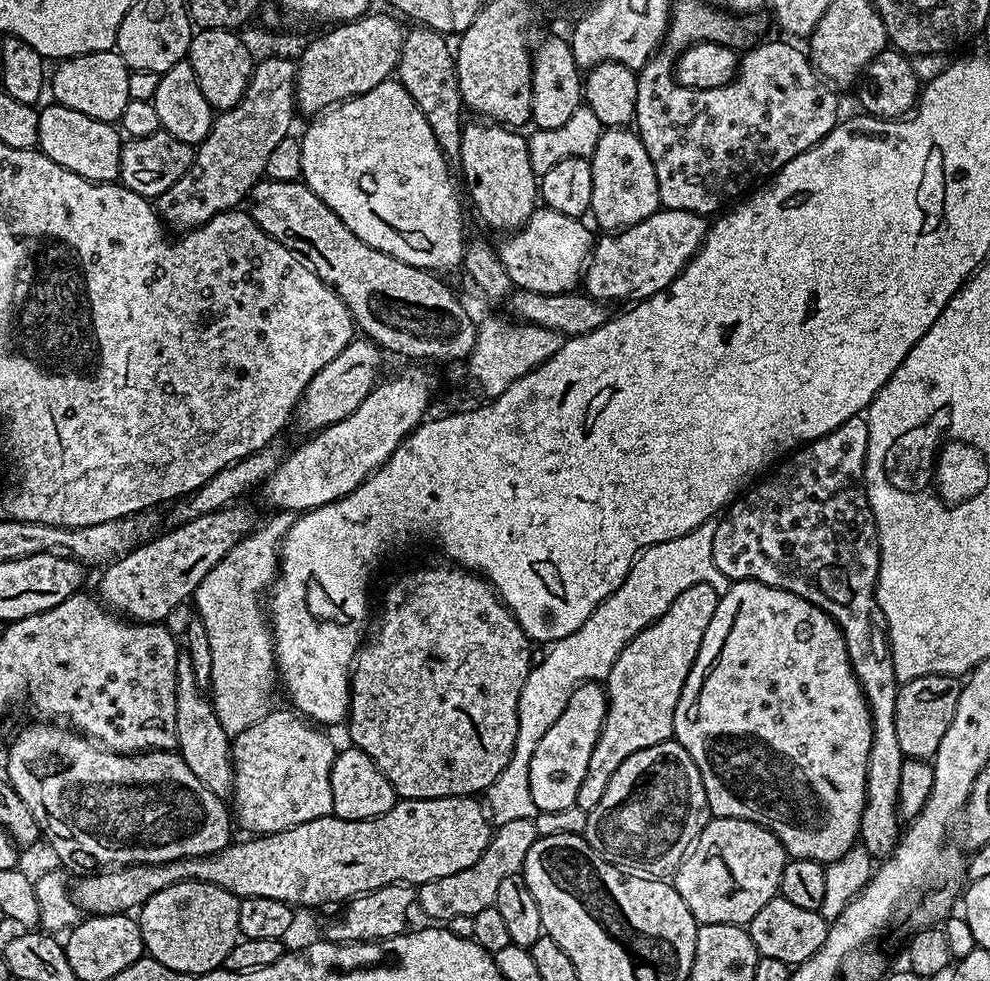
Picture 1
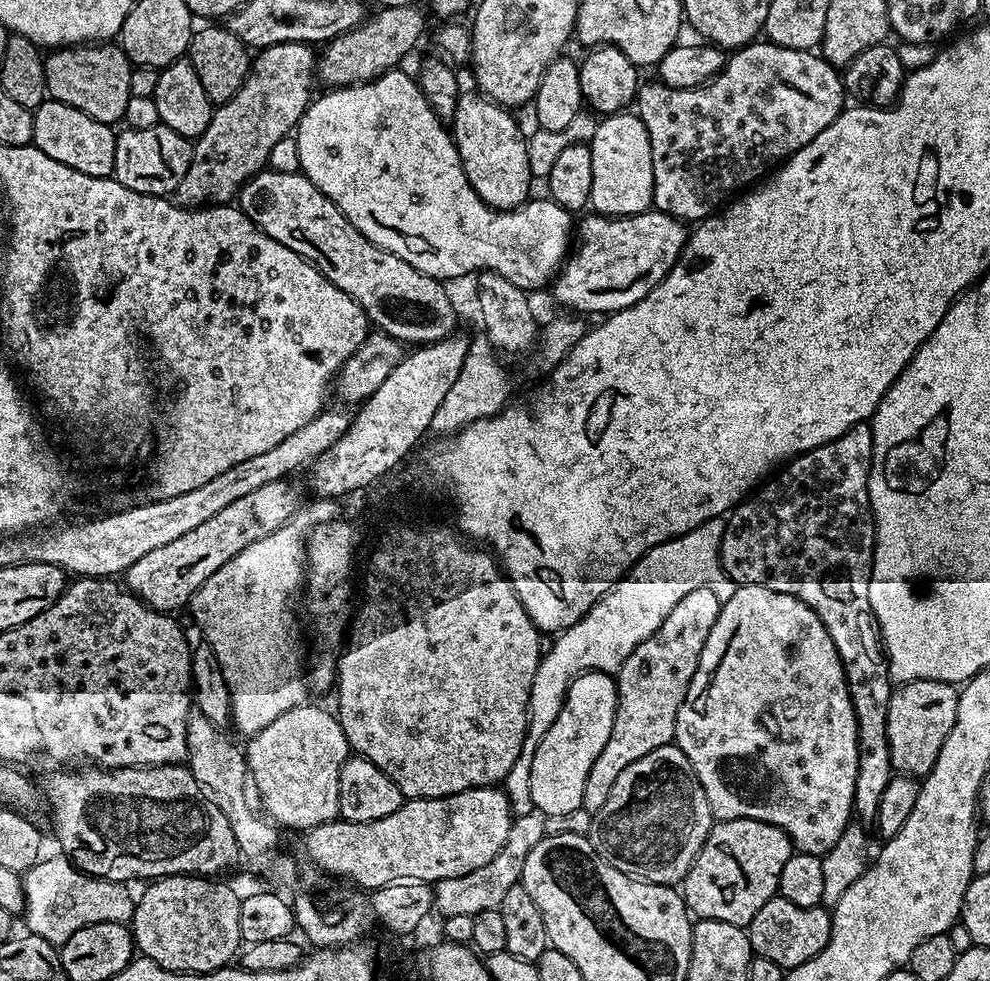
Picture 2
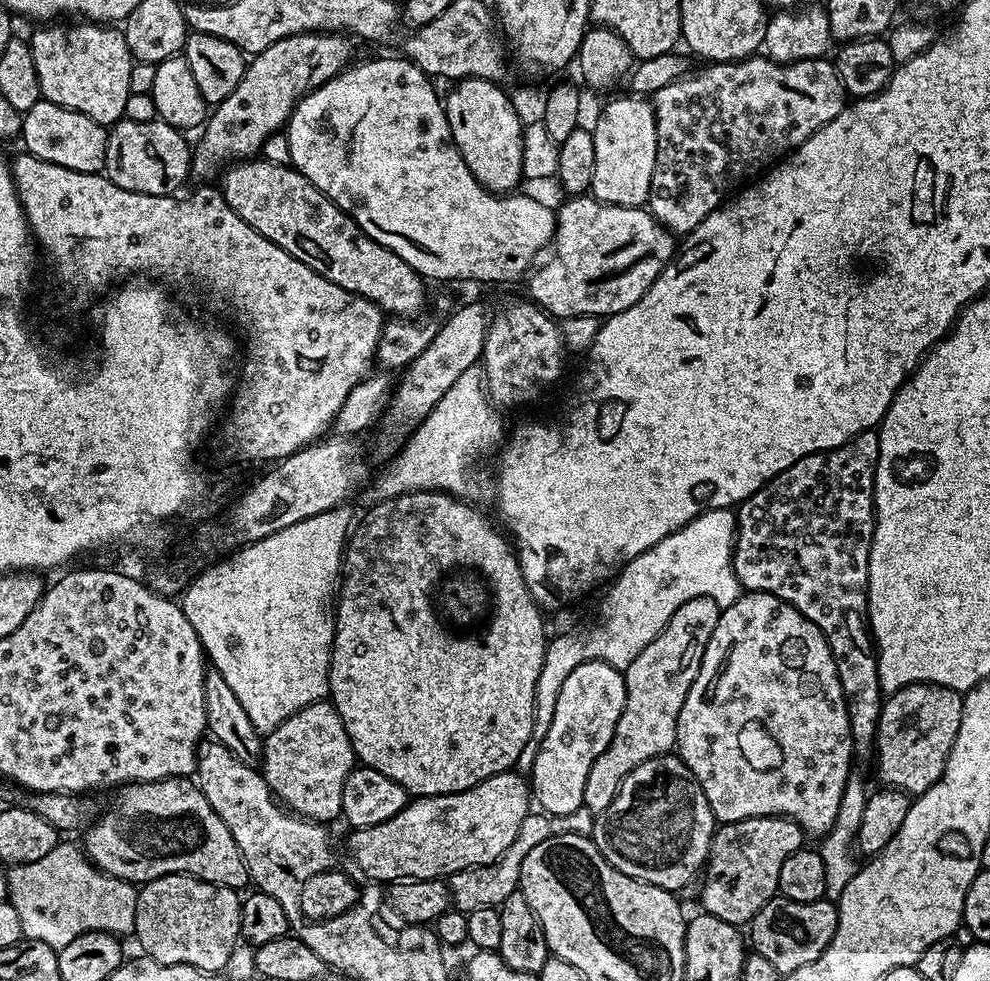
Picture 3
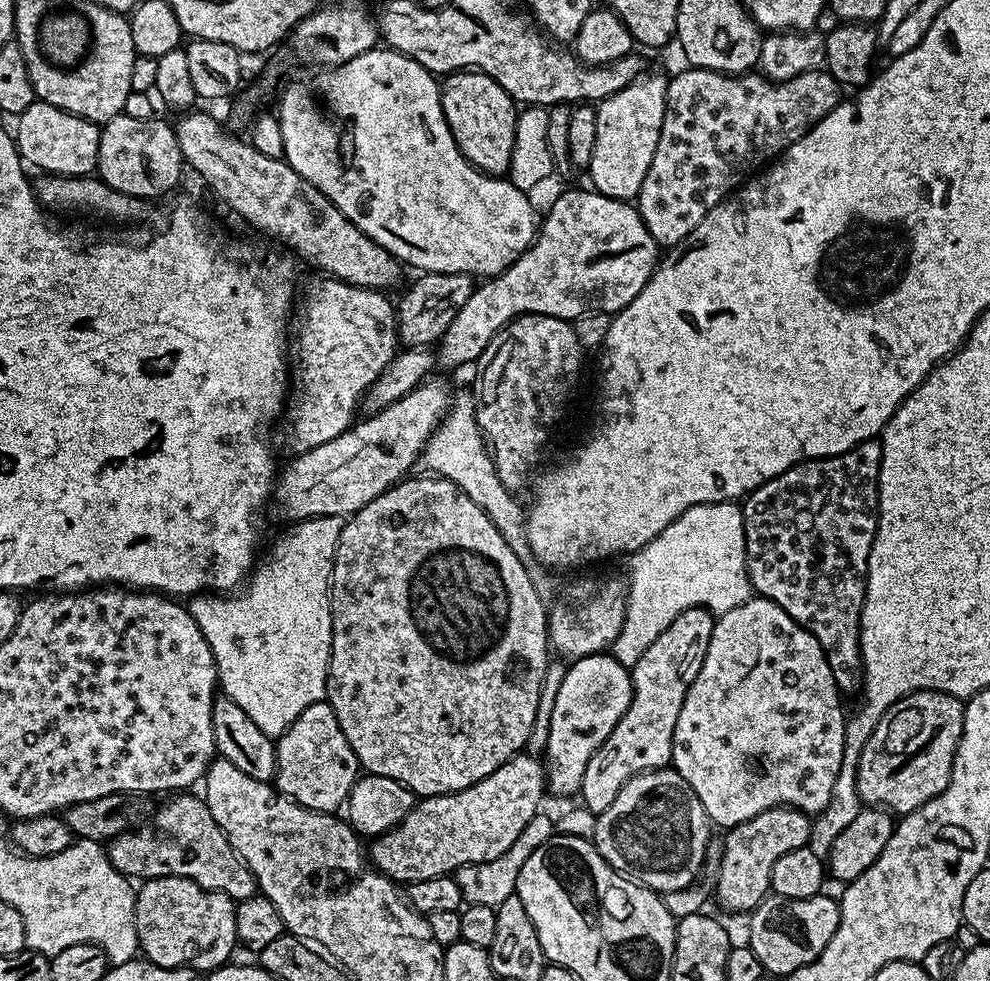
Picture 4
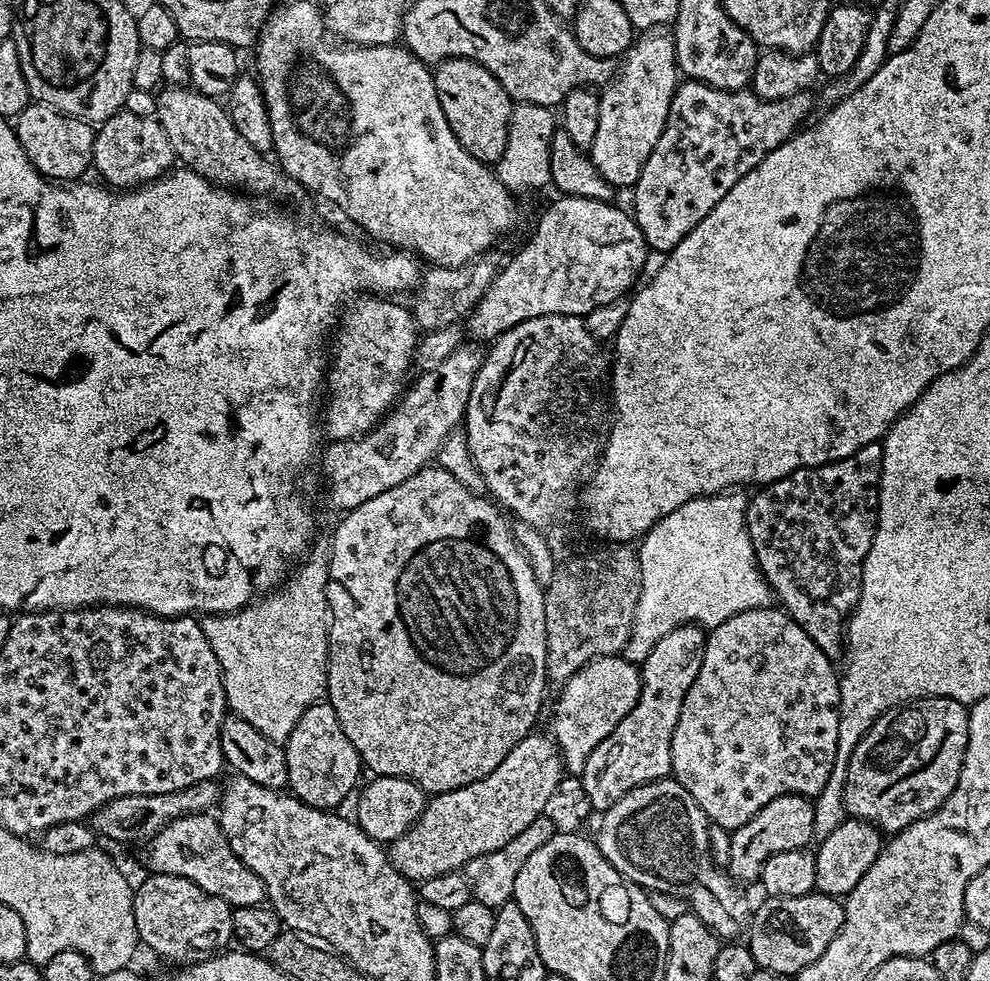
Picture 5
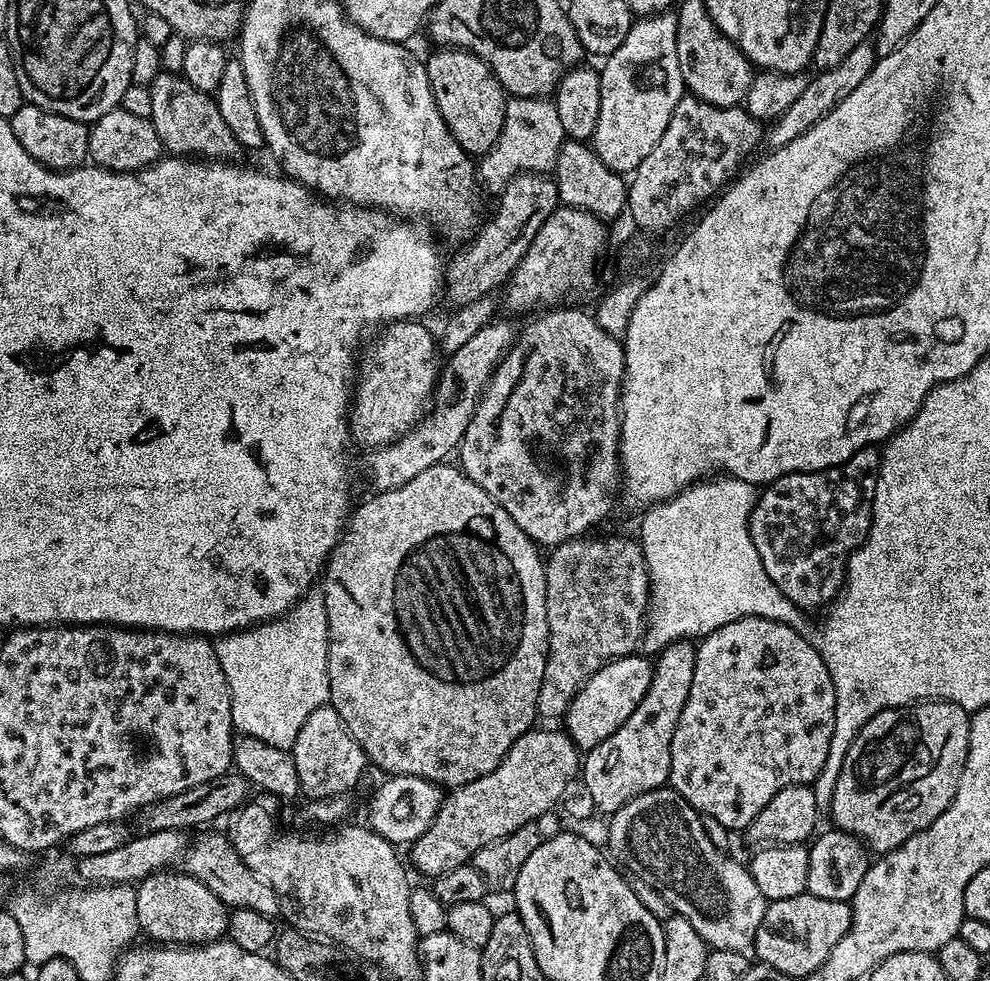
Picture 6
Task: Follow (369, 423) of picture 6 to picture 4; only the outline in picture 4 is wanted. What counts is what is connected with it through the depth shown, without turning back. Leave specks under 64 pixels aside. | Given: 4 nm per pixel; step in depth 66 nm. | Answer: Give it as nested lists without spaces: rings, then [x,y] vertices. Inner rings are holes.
[[[319,278],[308,288],[308,301],[300,316],[300,337],[296,340],[297,352],[290,356],[290,376],[296,380],[296,397],[291,397],[286,408],[288,424],[292,427],[292,452],[309,452],[330,438],[338,438],[354,423],[352,415],[357,414],[358,405],[382,370],[396,357],[398,351],[398,312],[387,300],[383,291],[375,288],[359,288],[344,284],[340,280]]]

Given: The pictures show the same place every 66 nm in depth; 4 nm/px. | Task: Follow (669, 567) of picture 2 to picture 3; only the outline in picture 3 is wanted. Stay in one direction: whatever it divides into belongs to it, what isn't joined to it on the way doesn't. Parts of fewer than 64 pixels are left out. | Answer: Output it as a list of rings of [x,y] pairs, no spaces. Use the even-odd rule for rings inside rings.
[[[719,508],[704,512],[691,520],[682,530],[662,538],[650,550],[638,554],[611,581],[608,597],[600,604],[600,617],[585,632],[564,632],[547,641],[542,662],[542,674],[538,674],[538,686],[534,694],[534,730],[530,742],[522,746],[514,768],[521,774],[531,773],[534,758],[550,721],[554,718],[554,706],[558,702],[558,690],[574,666],[582,666],[591,660],[601,660],[618,669],[625,669],[662,634],[666,622],[690,598],[705,596],[714,598],[721,610],[728,608],[742,594],[738,578],[732,569],[732,550],[736,531],[736,512],[731,508]]]

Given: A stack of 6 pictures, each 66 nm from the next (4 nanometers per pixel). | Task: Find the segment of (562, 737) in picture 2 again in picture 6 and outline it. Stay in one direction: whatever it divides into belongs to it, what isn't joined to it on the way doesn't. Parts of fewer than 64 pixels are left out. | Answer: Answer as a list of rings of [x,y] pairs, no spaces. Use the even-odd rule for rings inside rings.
[[[643,654],[619,656],[617,660],[611,660],[599,668],[581,686],[562,717],[563,727],[577,748],[587,750],[606,742],[606,738],[610,738],[610,734],[614,734],[614,730],[618,730],[618,726],[622,726],[622,722],[634,714],[638,702],[642,702],[650,686],[652,665],[653,661]]]

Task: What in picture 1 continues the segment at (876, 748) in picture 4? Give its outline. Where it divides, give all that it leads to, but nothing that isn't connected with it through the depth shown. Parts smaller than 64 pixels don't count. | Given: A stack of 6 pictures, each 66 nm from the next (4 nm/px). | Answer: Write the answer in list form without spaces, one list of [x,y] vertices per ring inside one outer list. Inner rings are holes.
[[[942,674],[906,680],[899,685],[894,710],[894,730],[898,730],[898,746],[907,759],[931,761],[935,757],[950,722],[954,722],[954,710],[958,710],[961,687],[961,681],[957,677]]]

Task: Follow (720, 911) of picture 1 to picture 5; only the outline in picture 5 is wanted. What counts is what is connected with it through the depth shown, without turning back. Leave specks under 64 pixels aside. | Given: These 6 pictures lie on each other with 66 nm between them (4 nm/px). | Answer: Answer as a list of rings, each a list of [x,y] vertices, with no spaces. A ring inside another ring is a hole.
[[[783,796],[774,798],[750,822],[731,829],[730,860],[726,871],[733,880],[741,885],[759,881],[762,866],[774,854],[782,854],[782,850],[798,850],[808,848],[814,840],[814,803],[807,796]]]

